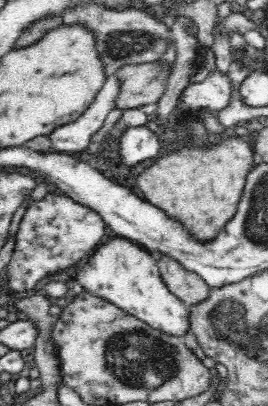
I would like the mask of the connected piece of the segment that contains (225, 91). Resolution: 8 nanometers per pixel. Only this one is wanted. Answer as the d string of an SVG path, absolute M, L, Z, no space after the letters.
M214 70L202 82L189 83L179 98L181 112L194 112L198 108L219 111L227 106L232 92L232 82L227 73Z

